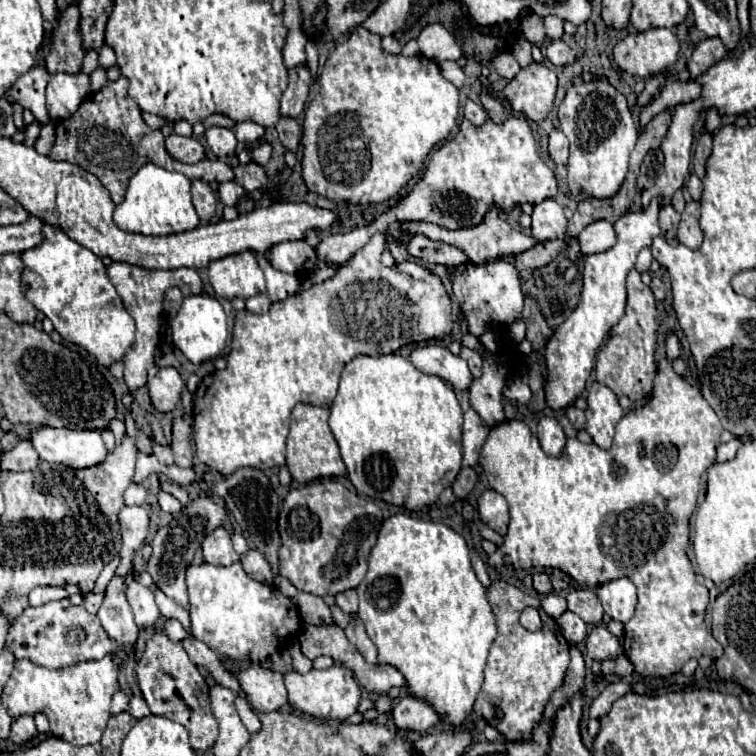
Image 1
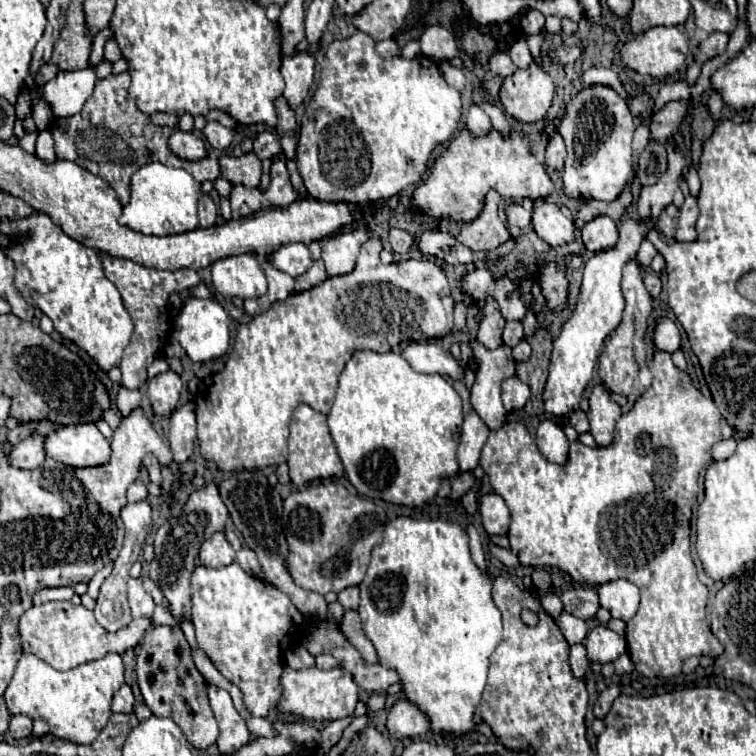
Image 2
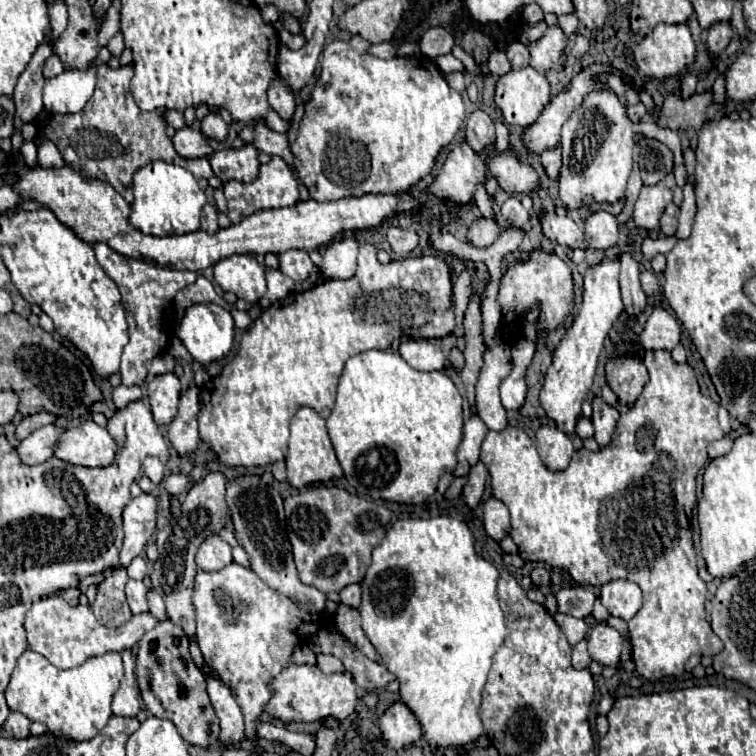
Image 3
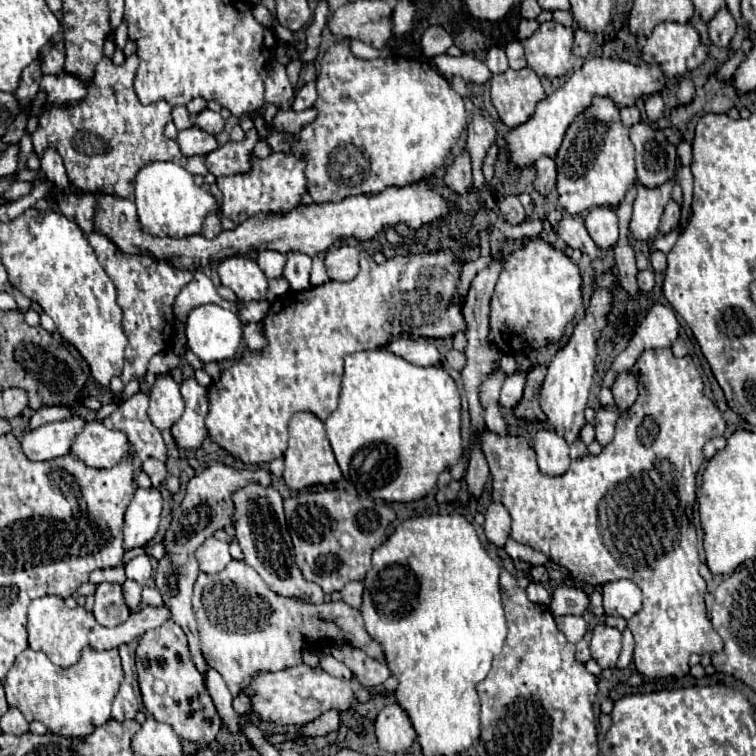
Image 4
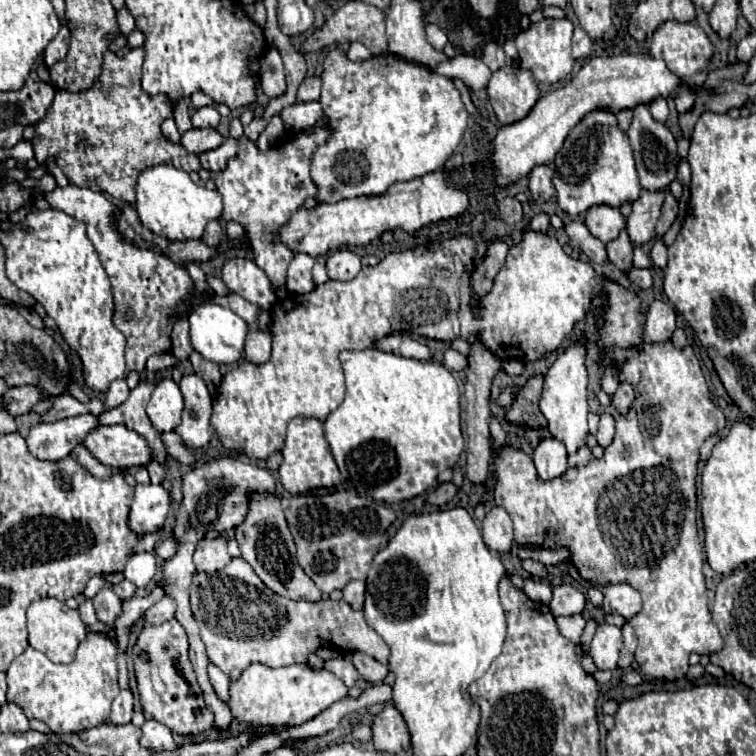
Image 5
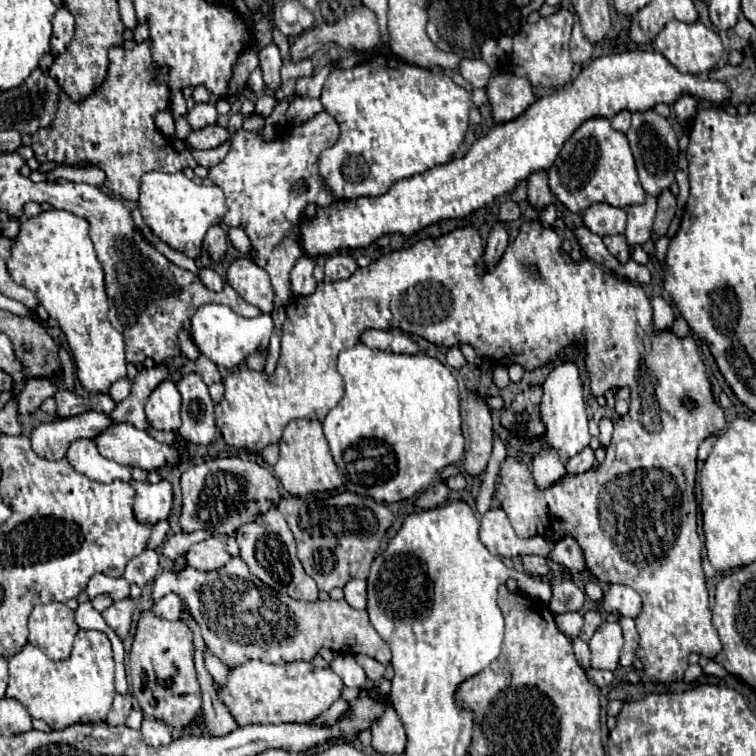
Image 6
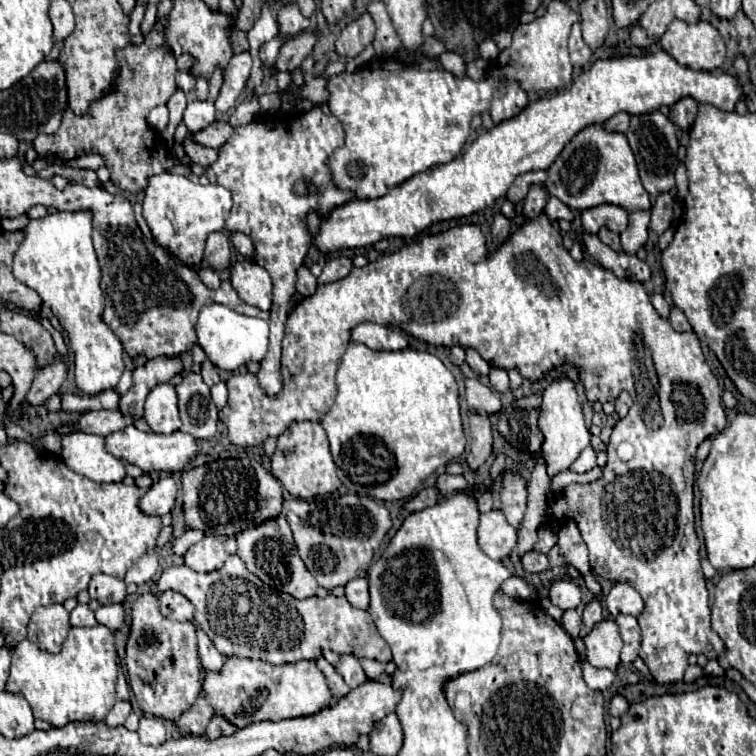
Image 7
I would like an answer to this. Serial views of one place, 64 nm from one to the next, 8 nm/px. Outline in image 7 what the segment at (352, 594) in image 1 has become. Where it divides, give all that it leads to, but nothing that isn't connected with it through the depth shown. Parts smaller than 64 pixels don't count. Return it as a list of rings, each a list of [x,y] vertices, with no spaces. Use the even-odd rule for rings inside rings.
[[[356,578],[346,584],[346,598],[354,608],[368,610],[370,596],[368,596],[368,580],[366,578]]]

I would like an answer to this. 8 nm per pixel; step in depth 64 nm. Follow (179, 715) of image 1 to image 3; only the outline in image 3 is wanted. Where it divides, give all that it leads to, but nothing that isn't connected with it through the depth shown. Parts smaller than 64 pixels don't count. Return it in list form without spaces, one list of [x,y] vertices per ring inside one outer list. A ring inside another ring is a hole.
[[[170,620],[160,622],[138,642],[136,676],[146,710],[150,710],[156,718],[174,722],[178,734],[188,744],[206,748],[218,740],[220,726],[206,692],[206,674],[194,664],[188,646],[190,640],[184,636],[180,626],[172,624]]]

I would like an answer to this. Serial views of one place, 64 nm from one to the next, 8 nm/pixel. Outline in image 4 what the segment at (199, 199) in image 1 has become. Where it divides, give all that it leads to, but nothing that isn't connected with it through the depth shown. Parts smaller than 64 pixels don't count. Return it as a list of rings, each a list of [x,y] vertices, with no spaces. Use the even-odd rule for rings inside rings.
[[[216,214],[208,216],[208,218],[204,220],[204,230],[202,230],[202,236],[210,240],[210,238],[216,238],[220,232],[222,232],[222,226],[220,226],[220,216],[216,216]]]

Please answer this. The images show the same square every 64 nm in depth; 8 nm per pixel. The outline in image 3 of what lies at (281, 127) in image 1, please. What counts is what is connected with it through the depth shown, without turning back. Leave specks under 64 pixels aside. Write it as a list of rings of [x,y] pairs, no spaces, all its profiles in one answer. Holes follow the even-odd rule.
[[[278,76],[278,78],[270,84],[270,88],[268,88],[268,104],[270,104],[282,118],[294,116],[296,100],[294,100],[294,94],[292,94],[290,86],[284,82],[282,76]]]

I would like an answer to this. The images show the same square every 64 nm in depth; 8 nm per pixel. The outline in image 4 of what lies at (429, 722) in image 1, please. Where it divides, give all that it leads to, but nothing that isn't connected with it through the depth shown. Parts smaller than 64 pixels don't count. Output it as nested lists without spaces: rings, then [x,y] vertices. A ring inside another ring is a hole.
[[[398,704],[384,706],[374,720],[378,746],[392,754],[404,754],[416,740],[416,732],[406,712]]]

